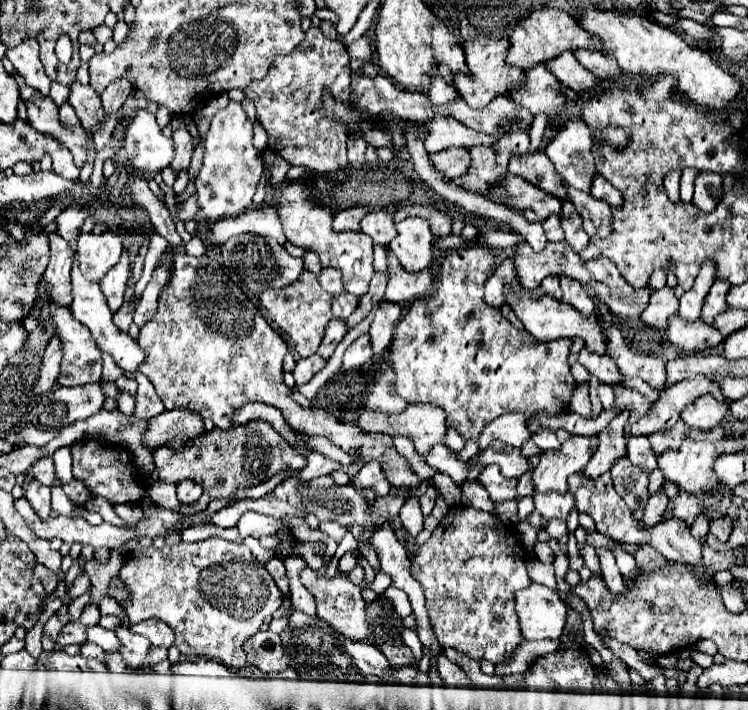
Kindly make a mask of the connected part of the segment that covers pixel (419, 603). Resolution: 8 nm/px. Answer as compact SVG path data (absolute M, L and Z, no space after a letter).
M382 524L378 530L374 530L372 536L370 536L370 542L378 548L378 558L380 558L380 564L382 564L382 572L392 578L392 582L394 582L396 588L400 588L400 590L404 590L404 592L408 594L410 604L412 604L412 610L414 610L414 616L416 616L416 622L418 622L418 638L420 638L420 642L422 642L424 646L430 646L430 648L432 648L432 666L430 666L430 672L428 672L428 674L430 674L430 680L432 680L432 684L442 686L442 678L440 678L438 668L436 668L436 656L438 656L438 652L440 652L440 646L438 646L438 640L436 640L436 636L434 636L434 630L432 630L432 624L430 624L428 612L426 612L426 606L424 606L422 586L418 584L418 580L416 580L416 578L412 576L412 572L410 572L410 558L408 558L404 546L398 542L398 538L396 538L394 530L390 528L390 524Z

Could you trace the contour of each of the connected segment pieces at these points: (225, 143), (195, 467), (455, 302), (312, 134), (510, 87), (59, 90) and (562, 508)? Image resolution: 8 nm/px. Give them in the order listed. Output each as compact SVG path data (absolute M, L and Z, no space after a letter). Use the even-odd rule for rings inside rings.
M228 102L228 106L214 114L211 120L206 150L200 174L196 178L196 196L202 216L216 220L222 216L238 216L252 206L258 180L262 176L262 156L252 146L252 122L246 118L238 102ZM246 124L246 132L244 132Z
M248 422L244 426L232 426L228 432L220 428L204 432L182 452L158 448L154 452L154 464L164 482L178 484L178 480L194 480L202 484L210 500L234 500L238 490L262 484L282 470L302 470L306 456L296 452L268 422Z
M474 242L450 250L440 264L438 290L422 296L422 300L414 300L408 314L396 326L390 346L398 396L409 404L430 402L442 408L446 412L446 428L454 428L464 440L478 440L486 424L506 412L522 412L526 426L538 412L556 416L568 408L572 390L576 388L568 364L570 338L538 342L526 330L516 330L498 308L486 304L484 284L494 270L496 254L486 244Z
M310 26L310 30L304 34L302 44L292 54L278 56L270 66L268 74L262 80L250 82L248 88L244 90L244 96L254 102L256 118L268 134L268 148L282 156L290 166L304 166L312 172L330 172L342 168L348 162L346 160L348 132L340 122L326 120L322 108L322 92L330 90L338 102L350 104L350 74L352 74L350 56L346 48L338 40L326 38L320 28Z
M478 36L476 40L468 40L462 46L466 52L466 64L468 64L470 76L456 74L454 86L458 88L460 96L466 100L466 104L470 108L484 108L492 98L510 96L514 92L514 88L522 88L522 84L526 84L524 70L506 64L506 52L510 48L508 40Z
M52 82L52 90L50 90L50 98L60 106L68 100L68 94L70 94L70 88L68 86L62 86L58 82Z
M552 492L552 494L534 494L534 504L536 504L536 510L544 518L566 520L570 516L570 512L576 510L574 496L570 492L566 492L564 496L560 496L556 492Z

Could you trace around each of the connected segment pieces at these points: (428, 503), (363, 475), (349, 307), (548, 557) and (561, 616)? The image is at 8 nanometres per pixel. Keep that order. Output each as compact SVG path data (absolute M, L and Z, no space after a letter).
M428 486L426 494L420 496L420 504L422 504L422 512L424 512L424 516L428 516L428 514L432 512L434 502L436 502L436 494L438 494L438 492L436 492L432 486Z
M372 460L370 464L364 464L364 468L360 468L360 472L352 478L352 486L356 490L372 488L376 496L388 496L392 490L392 486L382 476L382 468L376 460Z
M340 292L332 298L332 316L346 320L358 306L358 296L350 294L350 292Z
M536 542L536 558L540 562L544 562L544 564L552 564L554 562L554 552L552 552L552 548L548 544Z
M530 584L528 588L516 592L516 614L520 618L520 630L526 640L558 640L566 624L566 604L560 600L558 592L542 586Z

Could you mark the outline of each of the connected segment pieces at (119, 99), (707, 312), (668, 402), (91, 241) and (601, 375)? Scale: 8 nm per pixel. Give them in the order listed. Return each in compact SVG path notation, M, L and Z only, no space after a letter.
M126 78L114 80L102 94L102 104L108 114L114 114L120 110L120 106L126 102L128 94L132 92L132 84Z
M716 280L710 294L706 296L706 302L704 302L704 308L702 308L702 318L712 324L714 322L714 316L726 312L728 308L728 302L726 302L726 294L730 290L730 284L726 280Z
M706 376L688 378L674 386L664 388L660 392L658 402L650 408L650 412L630 426L630 434L632 436L650 436L654 432L672 428L678 422L684 406L688 406L692 400L696 400L698 396L702 396L706 392L710 392L716 400L726 400L718 382L710 380Z
M104 232L100 236L80 234L78 236L78 266L86 280L100 282L102 276L118 264L122 254L122 240L114 232Z
M584 348L578 356L578 362L604 384L614 386L614 384L624 382L622 372L618 372L618 366L614 364L614 360L610 360L610 356L600 356L600 354L594 354L588 348Z

